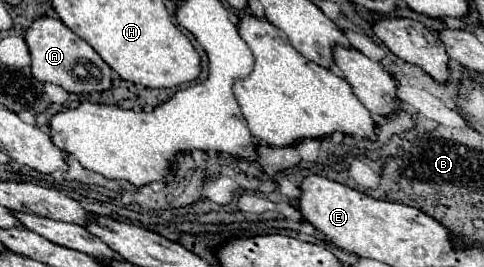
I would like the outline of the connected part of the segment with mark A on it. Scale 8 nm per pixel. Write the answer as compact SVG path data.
M42 16L32 22L24 36L30 56L32 56L32 76L40 82L52 82L62 86L64 90L76 94L102 92L112 86L112 70L110 66L96 54L96 50L76 36L62 20Z

